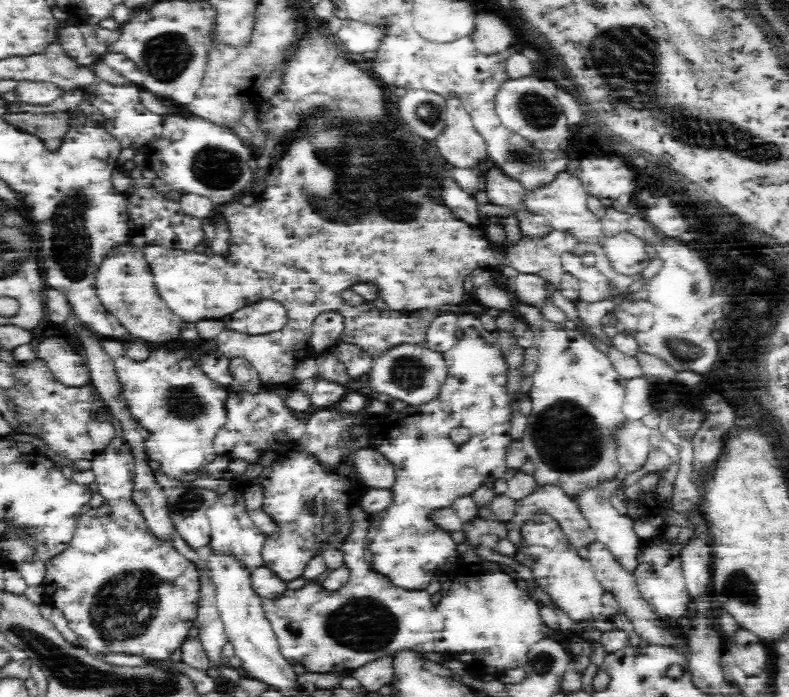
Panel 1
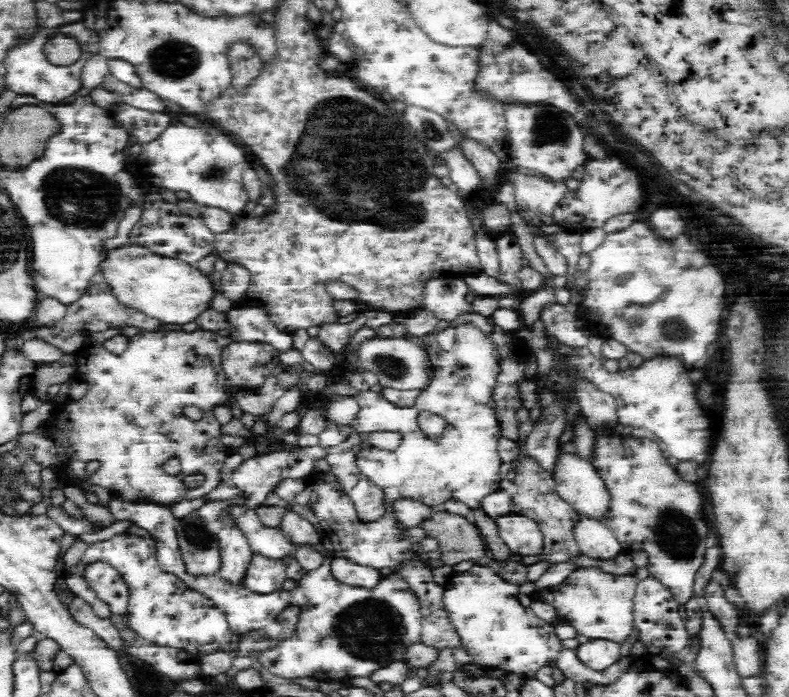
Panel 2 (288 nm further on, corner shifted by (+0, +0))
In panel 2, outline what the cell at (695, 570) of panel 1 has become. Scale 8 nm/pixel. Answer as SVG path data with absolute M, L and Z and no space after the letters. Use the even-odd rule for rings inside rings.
M714 580L704 586L702 598L706 598L706 606L708 606L706 610L710 610L714 614L714 618L720 622L722 630L726 632L726 638L734 640L728 634L736 634L736 628L738 628L738 612L736 612L736 608L740 608L740 606L732 606L732 602L728 602L724 598L722 586L716 584Z

